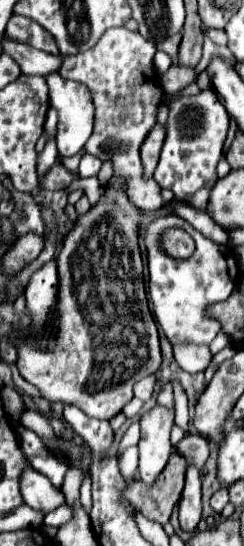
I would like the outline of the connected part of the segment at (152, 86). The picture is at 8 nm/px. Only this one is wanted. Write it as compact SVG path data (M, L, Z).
M111 28L101 36L95 48L75 56L65 56L59 74L91 88L95 104L95 128L89 142L85 144L85 150L93 156L99 156L101 160L111 160L115 174L129 178L129 198L141 210L159 214L163 208L161 188L155 184L155 180L143 180L143 168L139 160L139 146L145 140L149 128L155 124L155 112L163 96L159 76L153 70L153 54L155 44L145 40L139 32Z

